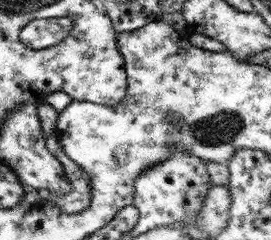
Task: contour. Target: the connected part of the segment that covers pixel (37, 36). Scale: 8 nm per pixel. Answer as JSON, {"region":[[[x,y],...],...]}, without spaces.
{"region":[[[47,17],[28,22],[19,34],[19,40],[27,48],[39,50],[54,49],[72,29],[72,20],[67,17]]]}

